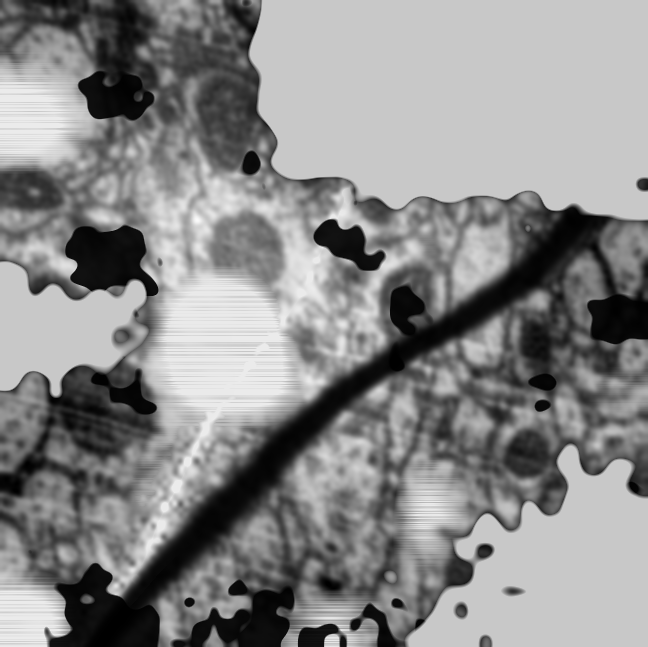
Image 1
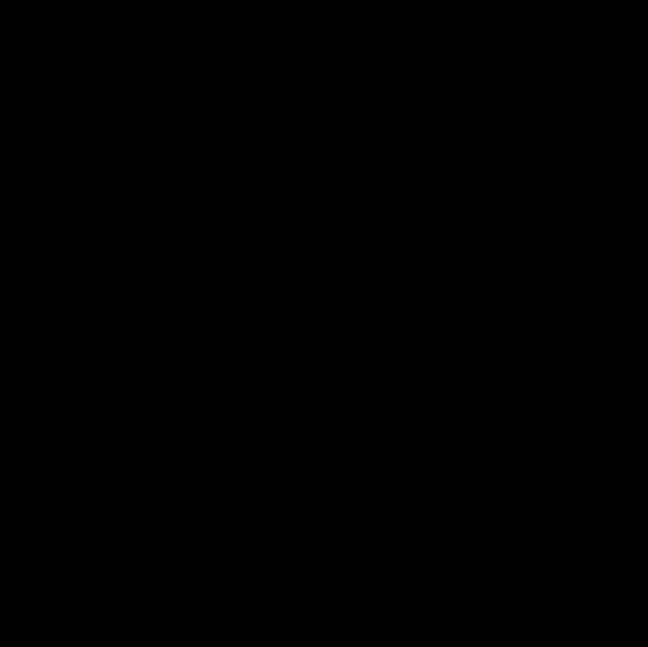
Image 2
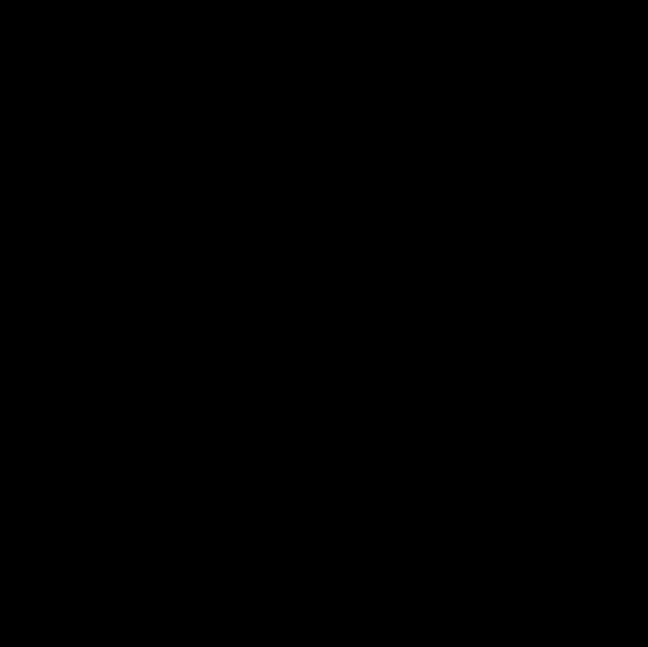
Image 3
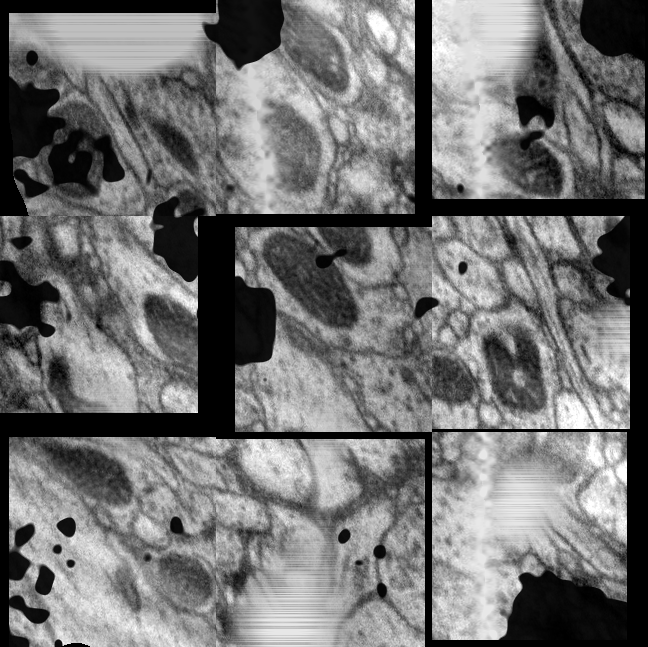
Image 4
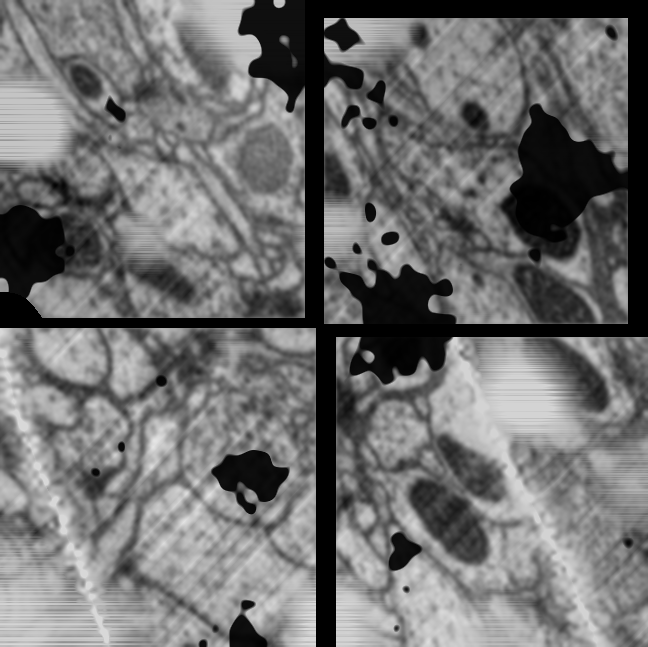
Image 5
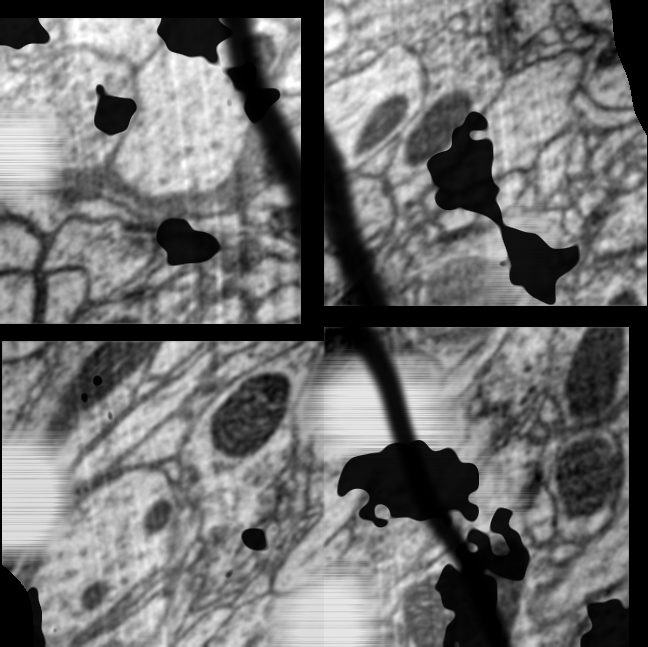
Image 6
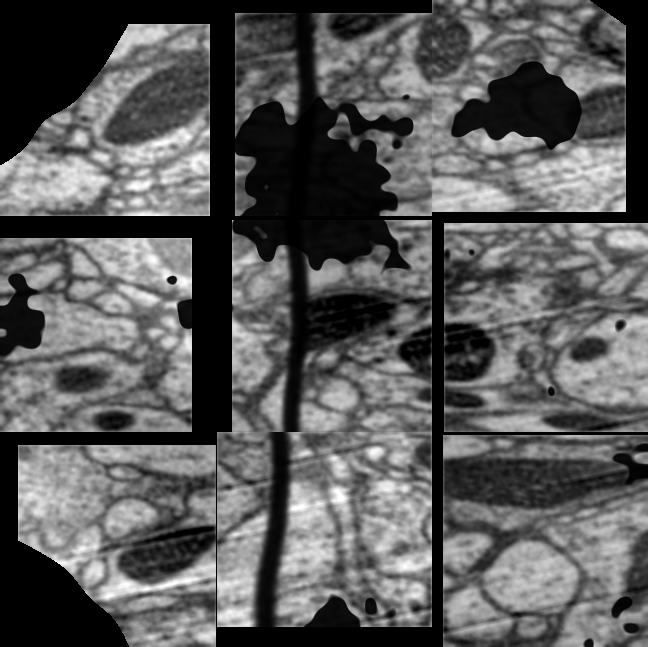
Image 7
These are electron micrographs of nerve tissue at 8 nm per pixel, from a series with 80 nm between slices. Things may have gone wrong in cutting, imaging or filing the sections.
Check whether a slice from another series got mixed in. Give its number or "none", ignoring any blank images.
1

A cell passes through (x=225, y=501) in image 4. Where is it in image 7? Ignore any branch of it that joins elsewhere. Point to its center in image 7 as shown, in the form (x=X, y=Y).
(x=458, y=552)

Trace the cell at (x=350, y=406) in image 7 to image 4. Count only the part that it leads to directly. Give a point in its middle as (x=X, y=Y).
(x=376, y=21)

